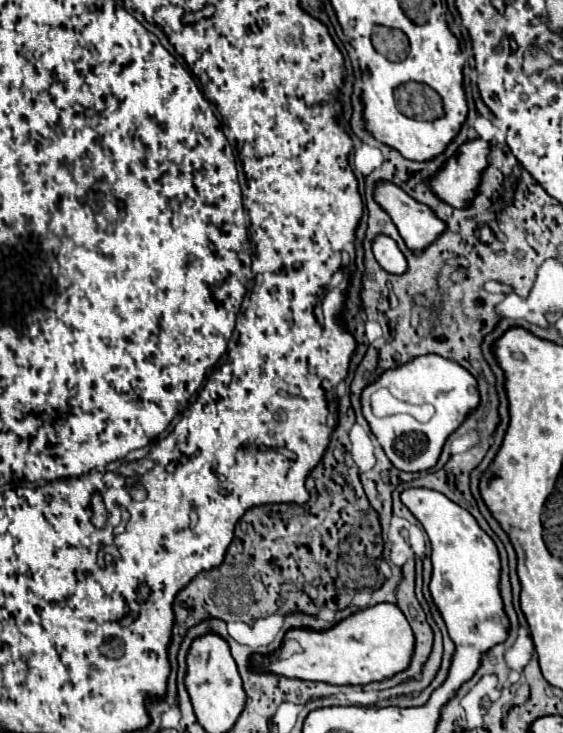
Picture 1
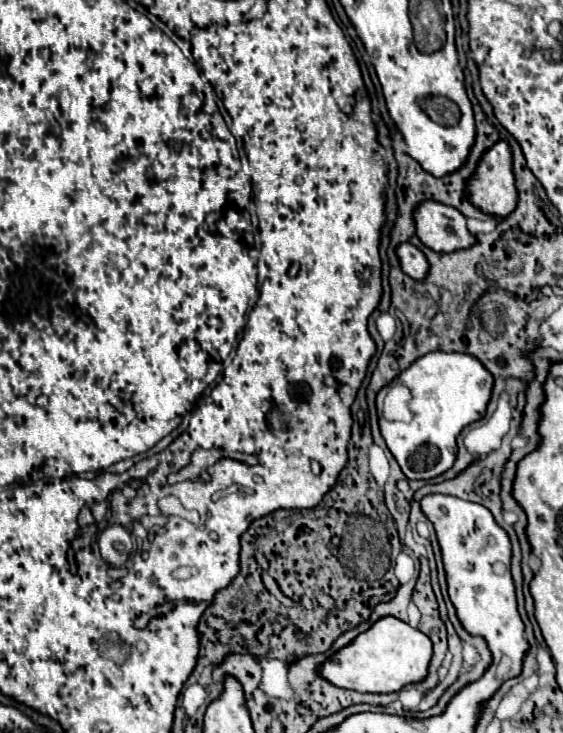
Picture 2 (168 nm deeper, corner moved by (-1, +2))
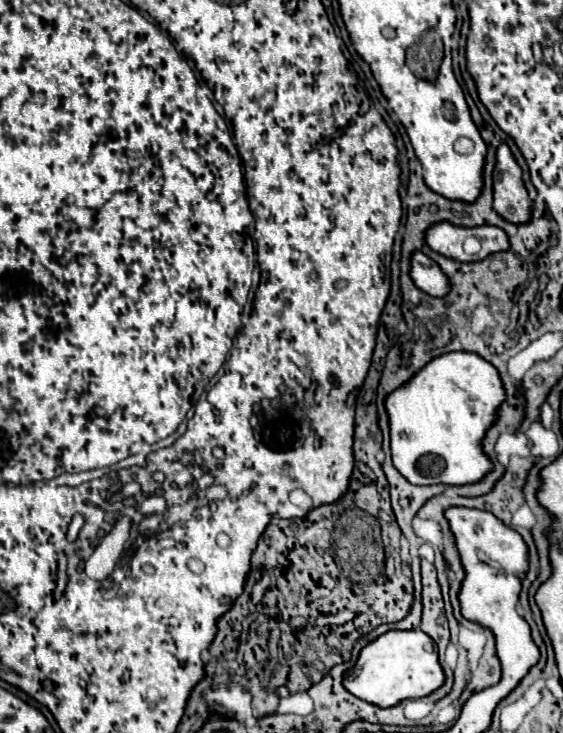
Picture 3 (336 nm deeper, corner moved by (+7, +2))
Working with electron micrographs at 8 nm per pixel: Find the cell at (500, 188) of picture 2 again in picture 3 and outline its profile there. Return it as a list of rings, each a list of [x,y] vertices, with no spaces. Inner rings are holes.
[[[502,143],[496,151],[494,209],[510,223],[526,223],[532,209],[522,181],[522,169],[506,143]]]

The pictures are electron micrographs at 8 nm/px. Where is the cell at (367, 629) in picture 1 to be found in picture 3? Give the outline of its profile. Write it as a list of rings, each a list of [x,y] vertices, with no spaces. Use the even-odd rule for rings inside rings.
[[[420,629],[386,631],[362,647],[354,667],[344,673],[344,687],[358,699],[378,707],[392,707],[404,699],[426,697],[442,683],[444,673],[438,663],[438,651],[434,651],[434,641]]]

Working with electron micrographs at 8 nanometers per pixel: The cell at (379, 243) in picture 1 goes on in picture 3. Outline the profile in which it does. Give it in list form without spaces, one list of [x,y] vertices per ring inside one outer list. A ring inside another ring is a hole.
[[[416,251],[416,255],[412,255],[410,277],[418,289],[422,289],[424,293],[428,293],[432,297],[444,297],[450,289],[448,279],[442,273],[442,269],[438,267],[438,263],[434,263],[430,257],[426,257],[420,251]]]

